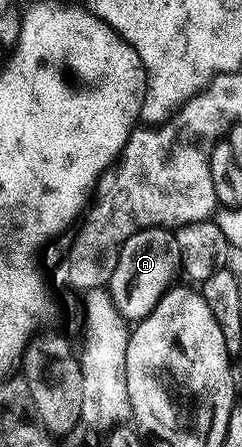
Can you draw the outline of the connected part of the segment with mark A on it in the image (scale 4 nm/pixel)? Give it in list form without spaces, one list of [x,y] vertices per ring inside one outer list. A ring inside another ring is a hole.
[[[166,227],[141,229],[129,237],[118,250],[118,262],[108,286],[119,313],[130,323],[143,321],[175,284],[174,276],[179,276],[181,267],[180,243],[176,243],[176,232]]]

